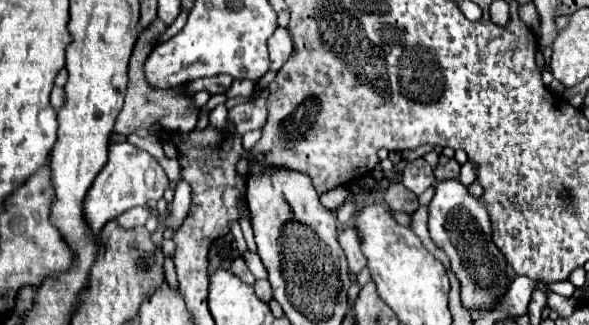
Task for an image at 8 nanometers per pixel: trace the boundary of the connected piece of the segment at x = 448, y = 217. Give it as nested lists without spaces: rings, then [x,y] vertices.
[[[437,181],[435,195],[429,203],[429,233],[433,243],[443,249],[451,261],[451,269],[461,281],[461,303],[467,309],[491,309],[507,291],[507,261],[491,241],[491,221],[479,199],[471,197],[459,181]]]

